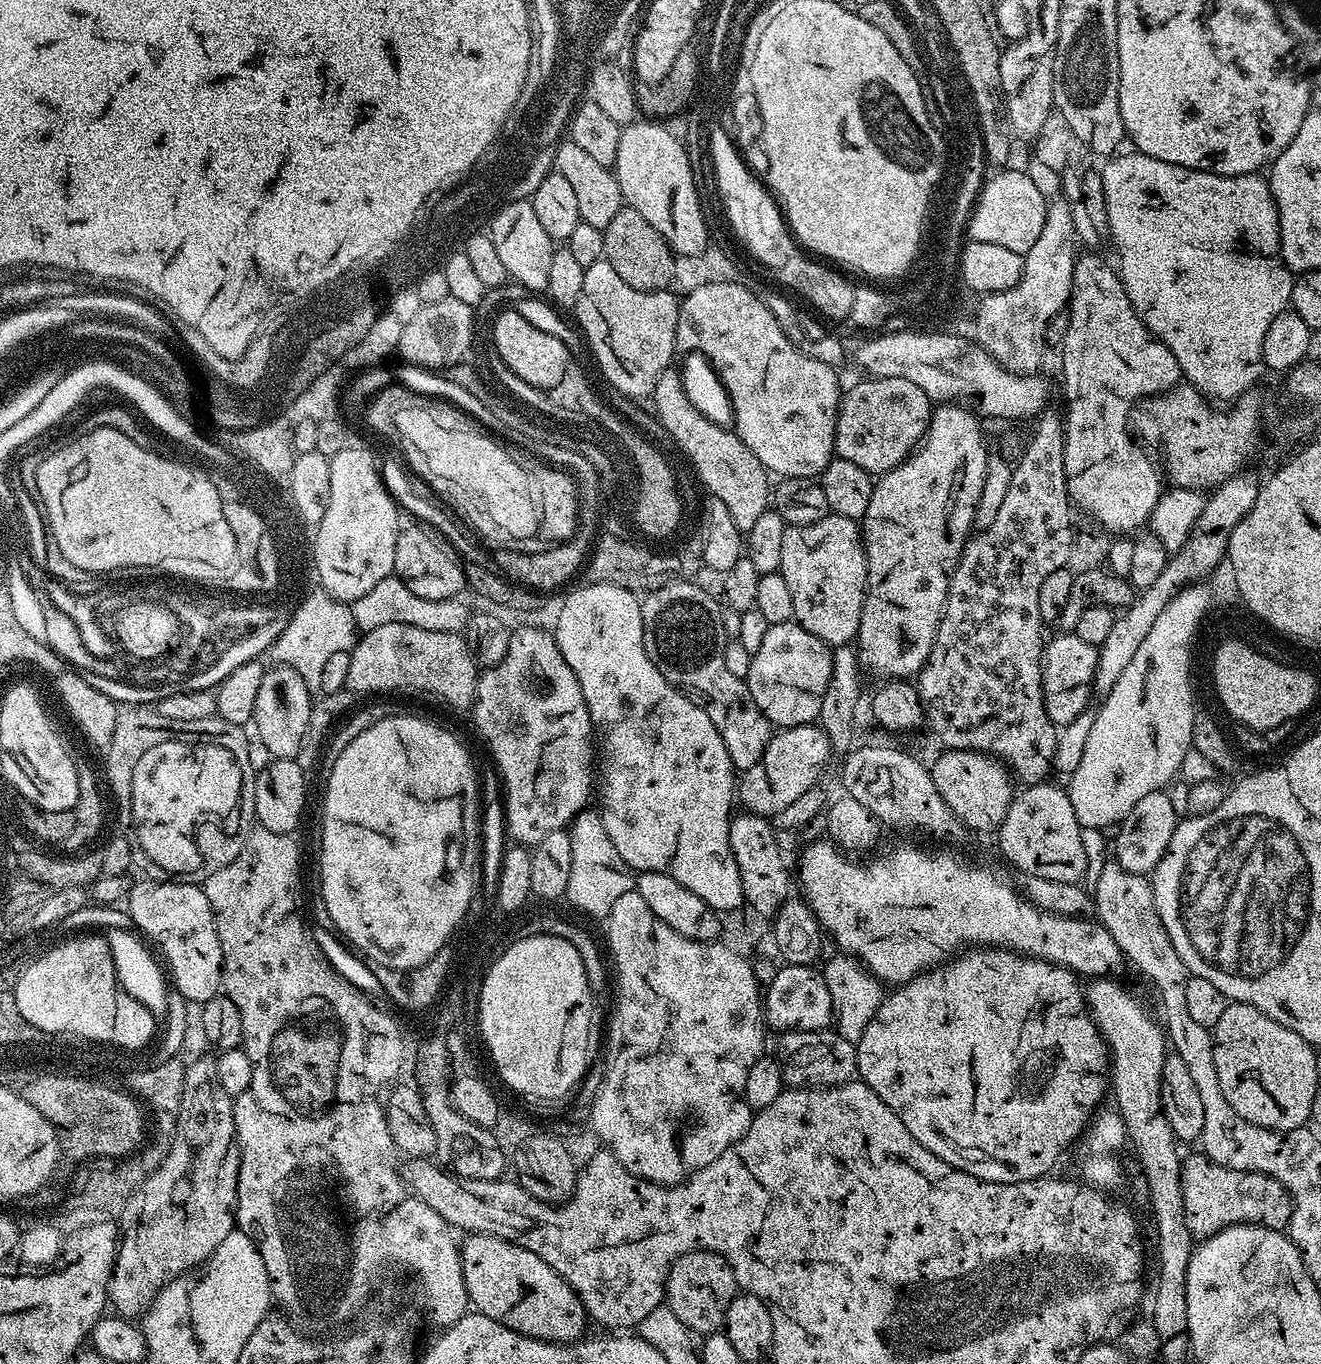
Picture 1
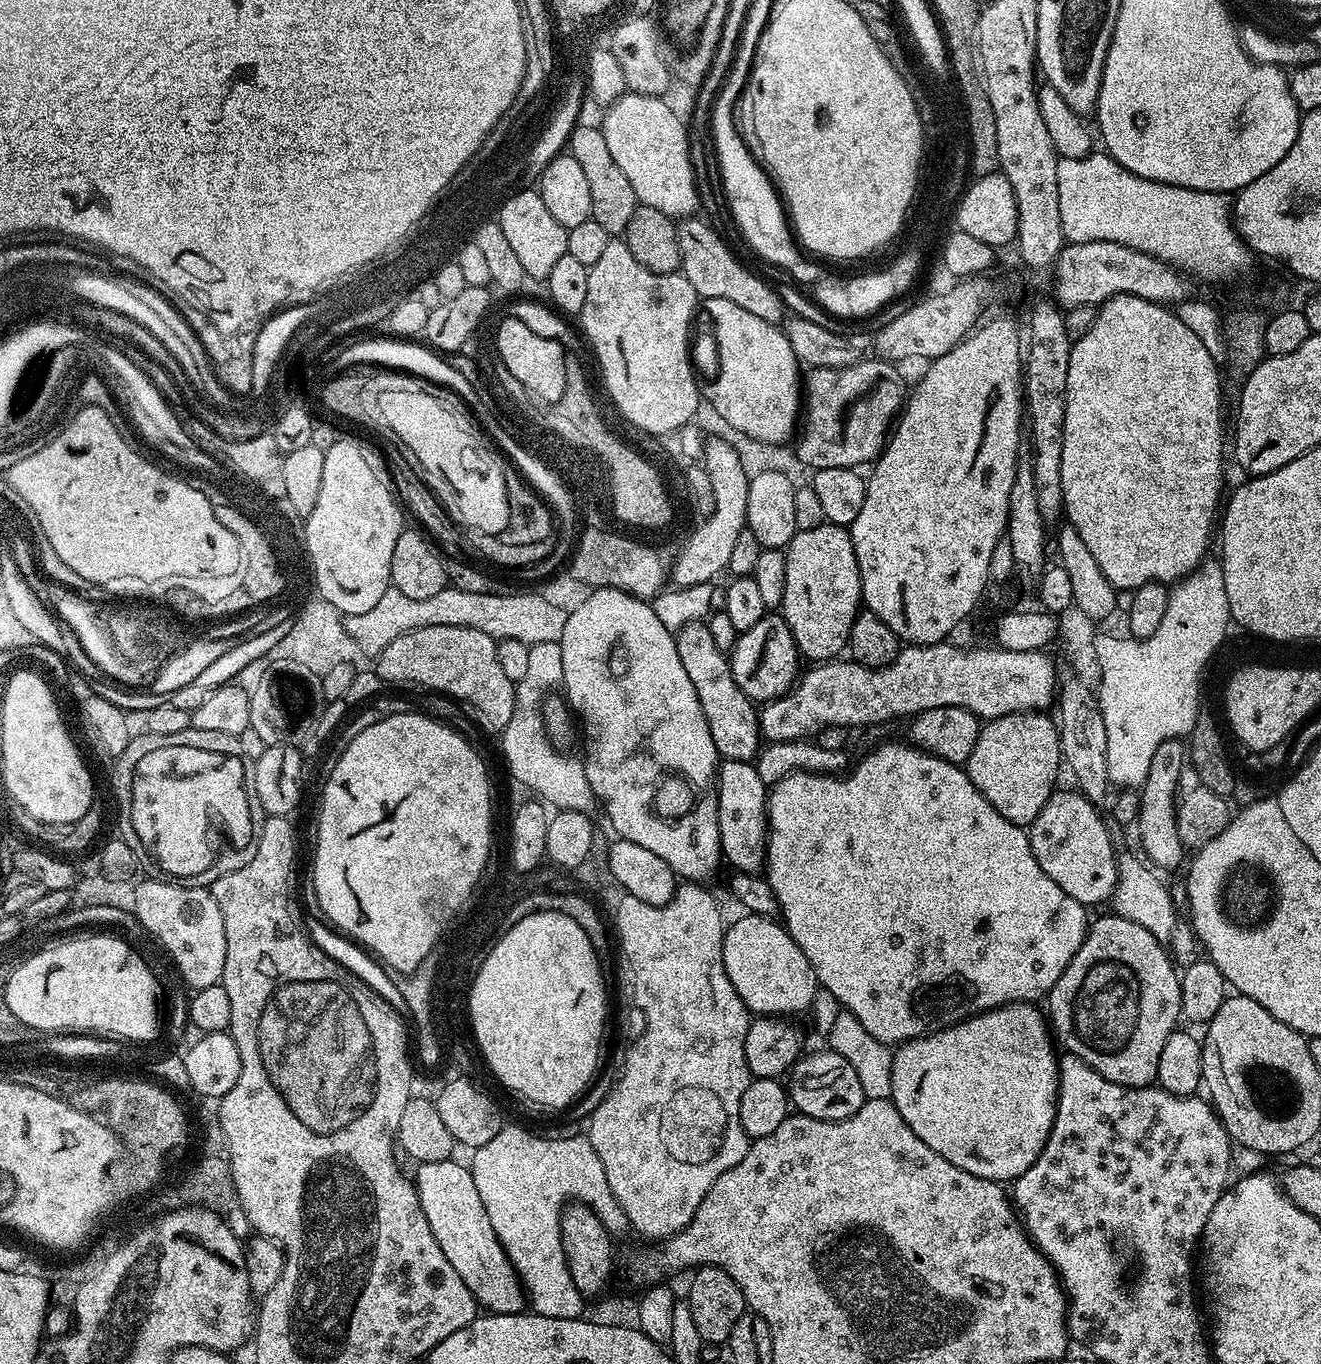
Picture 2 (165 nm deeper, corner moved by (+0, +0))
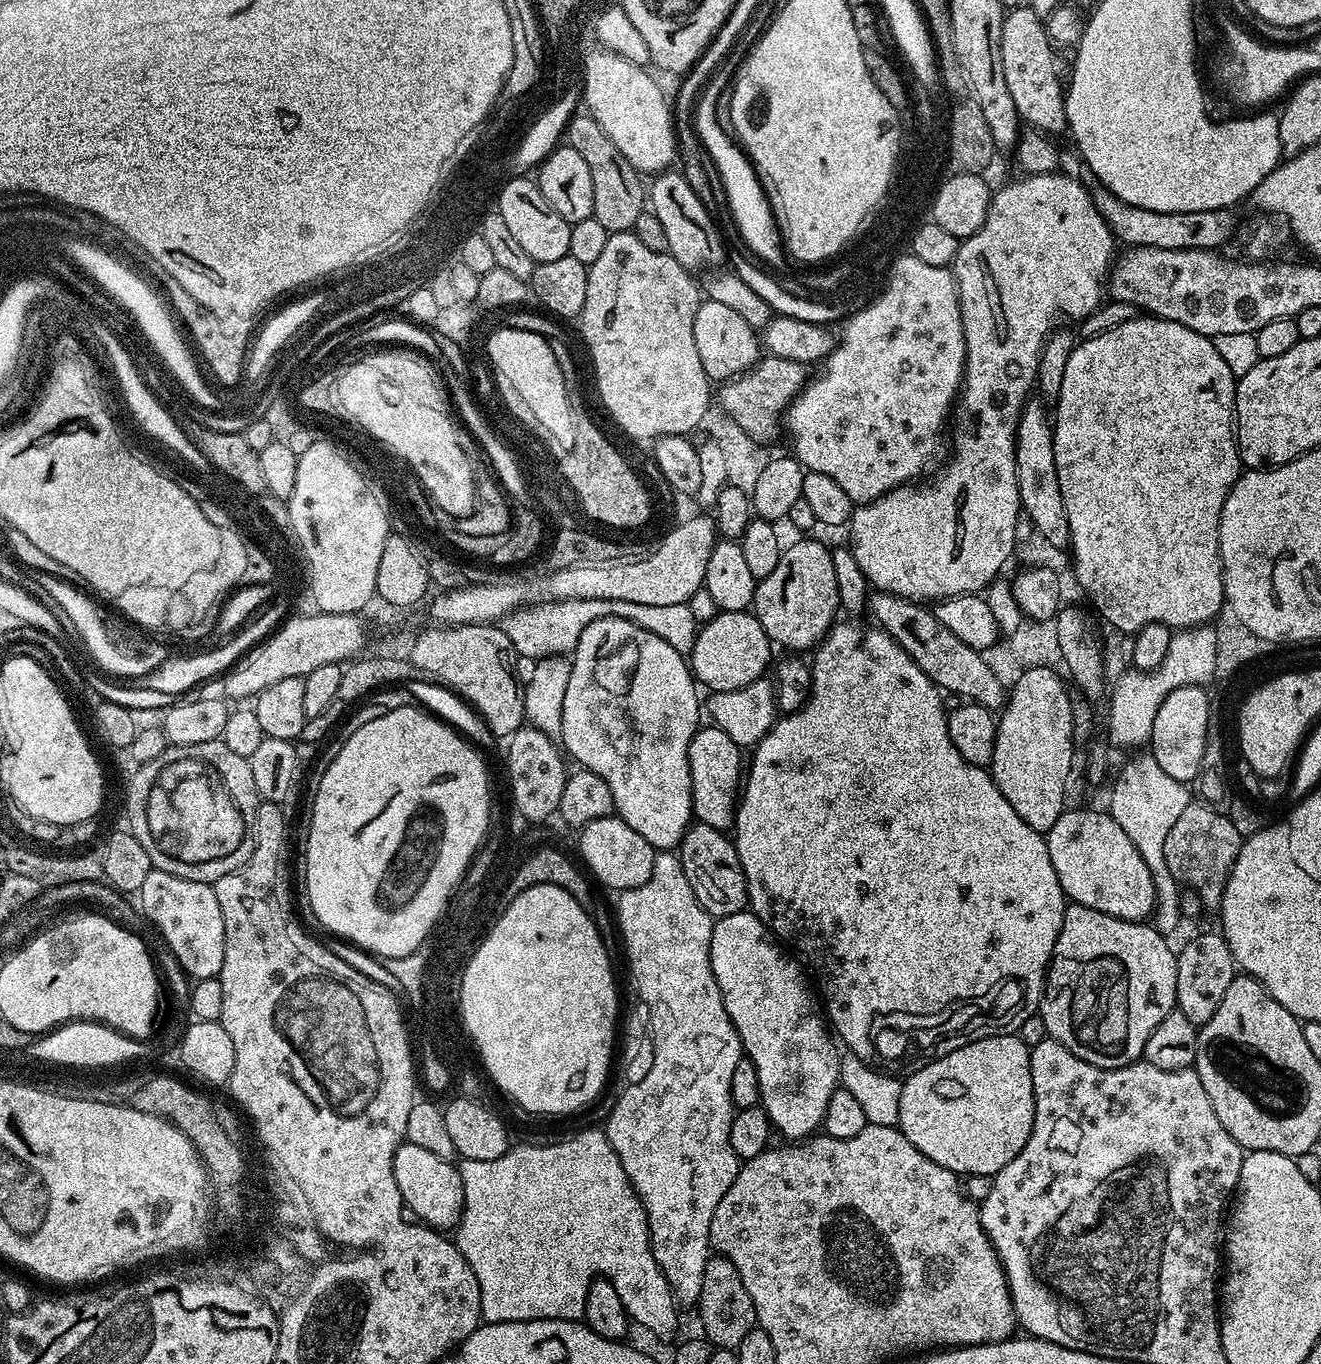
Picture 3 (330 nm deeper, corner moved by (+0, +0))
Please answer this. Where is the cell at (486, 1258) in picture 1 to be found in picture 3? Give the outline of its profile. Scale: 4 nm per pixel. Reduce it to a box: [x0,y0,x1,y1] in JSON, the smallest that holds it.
[394,1142,464,1230]

